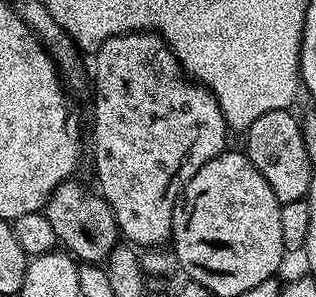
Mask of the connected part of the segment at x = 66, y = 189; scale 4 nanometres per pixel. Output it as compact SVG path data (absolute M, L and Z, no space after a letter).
M71 178L56 186L46 200L44 209L49 225L55 230L57 243L83 264L101 265L109 258L111 250L120 243L118 223L109 202L101 194L86 200L86 192Z

